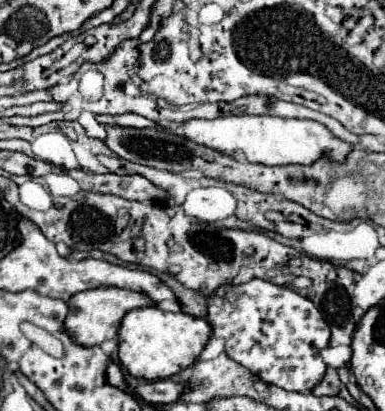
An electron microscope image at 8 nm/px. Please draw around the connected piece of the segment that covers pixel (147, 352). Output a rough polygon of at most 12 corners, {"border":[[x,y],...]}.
{"border":[[130,310],[118,358],[134,378],[192,366],[212,328],[204,318]]}

